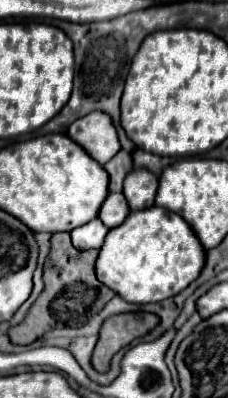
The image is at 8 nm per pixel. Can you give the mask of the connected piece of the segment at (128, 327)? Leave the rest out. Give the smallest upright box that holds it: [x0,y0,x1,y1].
[92,312,160,372]

